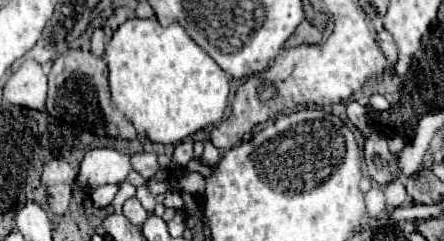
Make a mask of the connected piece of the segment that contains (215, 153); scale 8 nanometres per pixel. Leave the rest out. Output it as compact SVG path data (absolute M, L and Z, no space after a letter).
M205 143L205 153L199 157L199 161L209 167L217 165L219 163L219 149L213 147L213 143Z

